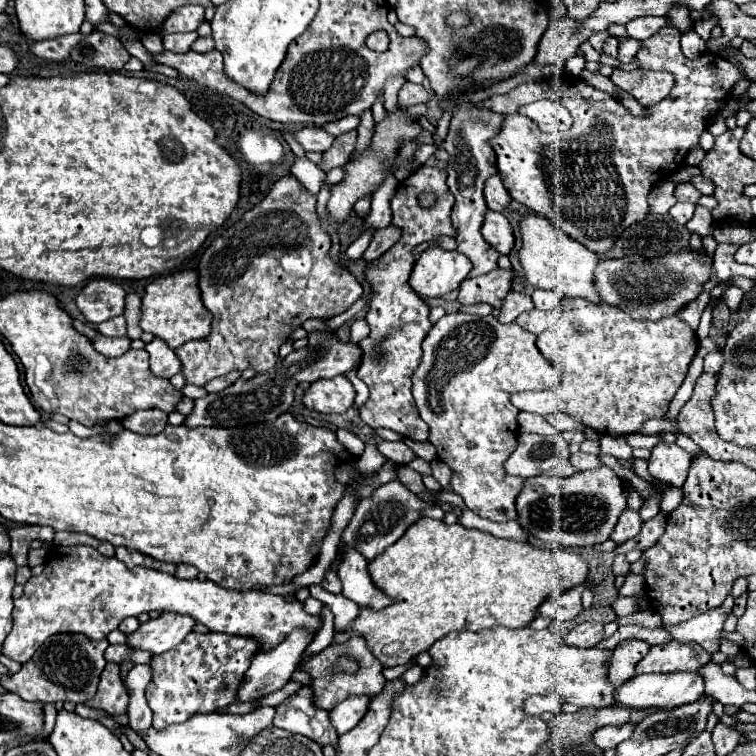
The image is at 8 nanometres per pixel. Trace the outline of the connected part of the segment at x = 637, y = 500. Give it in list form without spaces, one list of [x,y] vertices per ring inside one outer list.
[[[626,484],[629,495],[627,495],[627,507],[634,511],[639,511],[642,506],[642,498],[631,484]]]

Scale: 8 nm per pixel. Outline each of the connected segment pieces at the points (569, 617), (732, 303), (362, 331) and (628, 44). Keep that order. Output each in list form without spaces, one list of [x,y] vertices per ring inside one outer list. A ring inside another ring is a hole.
[[[577,587],[571,589],[569,593],[543,601],[543,605],[539,607],[539,615],[547,615],[555,621],[573,621],[581,611],[583,611],[581,589]]]
[[[729,287],[729,289],[725,289],[723,297],[725,297],[725,303],[727,303],[727,307],[731,309],[731,313],[739,311],[739,305],[741,305],[741,299],[743,299],[743,291],[741,291],[739,287]]]
[[[363,317],[355,319],[355,323],[351,325],[351,343],[353,343],[353,341],[359,343],[359,341],[365,339],[367,335],[369,335],[369,325],[367,325],[367,321],[365,321]]]
[[[621,39],[621,47],[619,47],[617,59],[619,59],[621,63],[629,63],[629,61],[635,57],[637,49],[641,49],[639,45],[641,45],[641,43],[639,43],[637,39]]]

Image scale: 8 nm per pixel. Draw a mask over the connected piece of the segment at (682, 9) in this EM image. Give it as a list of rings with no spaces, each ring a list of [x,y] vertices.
[[[673,5],[673,7],[669,9],[669,13],[665,15],[665,19],[669,21],[671,27],[679,29],[679,33],[687,33],[687,31],[693,29],[693,19],[691,19],[689,13],[691,13],[691,11],[689,11],[687,5]]]

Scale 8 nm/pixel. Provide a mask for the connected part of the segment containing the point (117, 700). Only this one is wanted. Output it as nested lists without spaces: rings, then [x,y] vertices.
[[[107,663],[101,681],[99,681],[99,691],[97,695],[87,701],[89,707],[101,709],[109,715],[123,715],[127,713],[127,691],[120,678],[120,665],[116,663]]]

